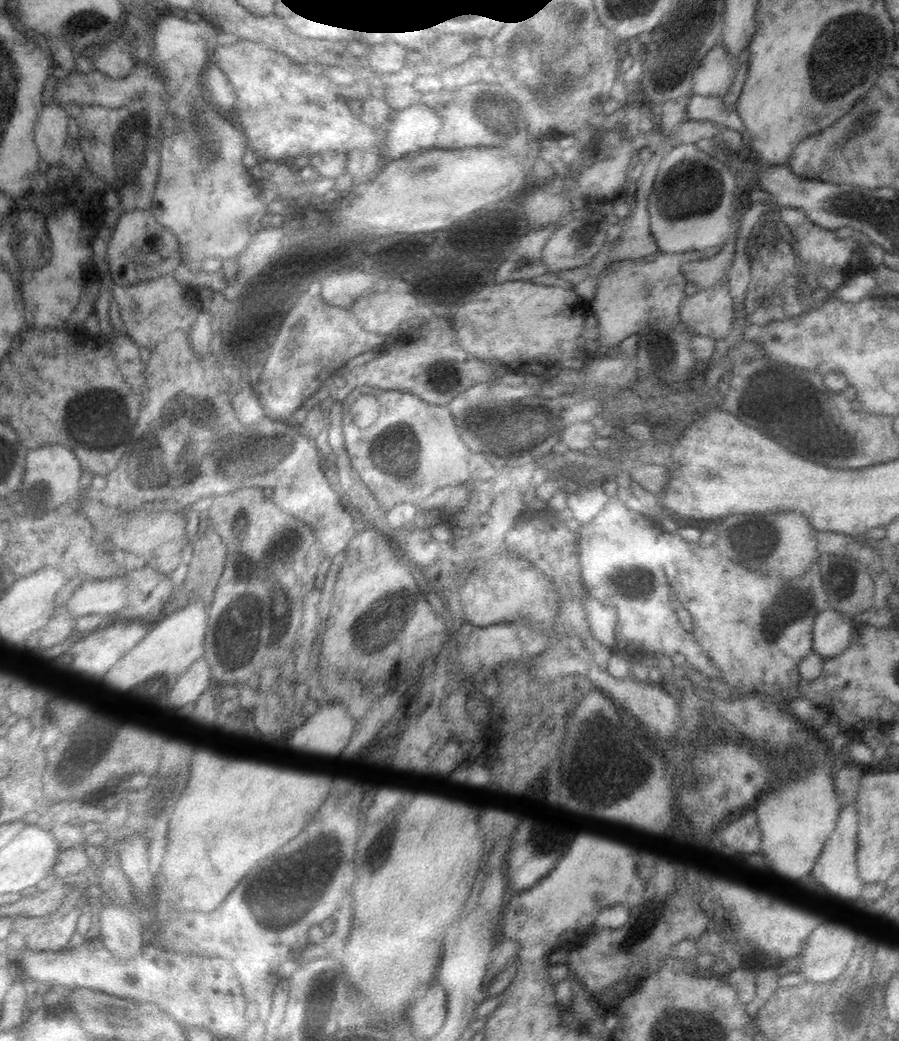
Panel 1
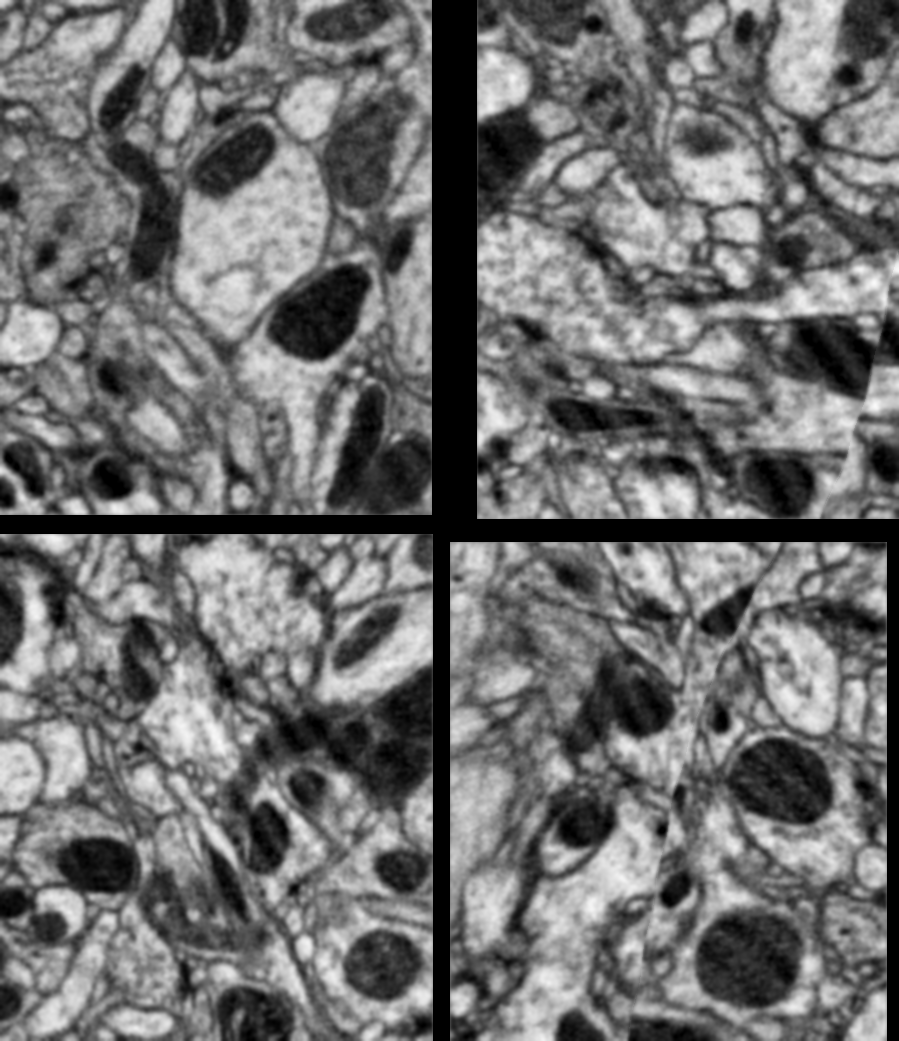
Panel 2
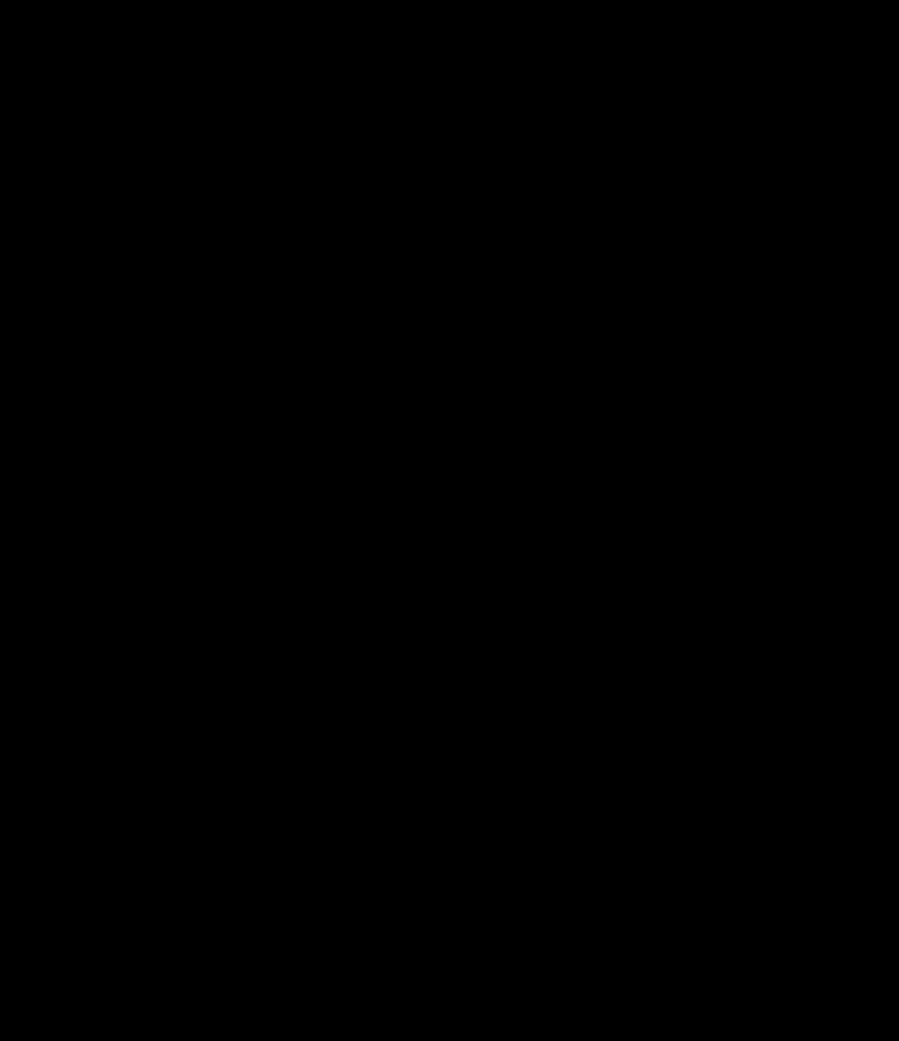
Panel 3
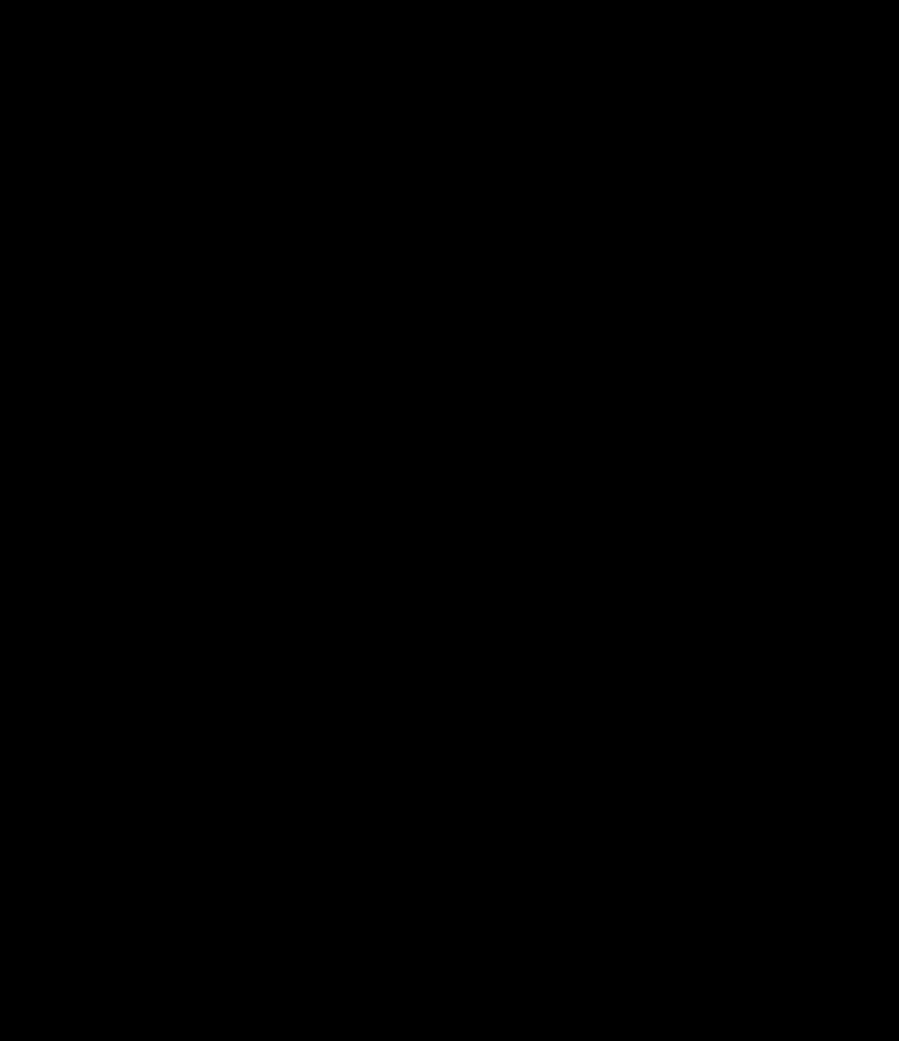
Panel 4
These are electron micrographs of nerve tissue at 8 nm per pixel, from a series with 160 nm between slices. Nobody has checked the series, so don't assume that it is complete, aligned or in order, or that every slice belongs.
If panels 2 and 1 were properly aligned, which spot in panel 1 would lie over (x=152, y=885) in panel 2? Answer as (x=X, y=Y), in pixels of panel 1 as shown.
(x=149, y=434)

